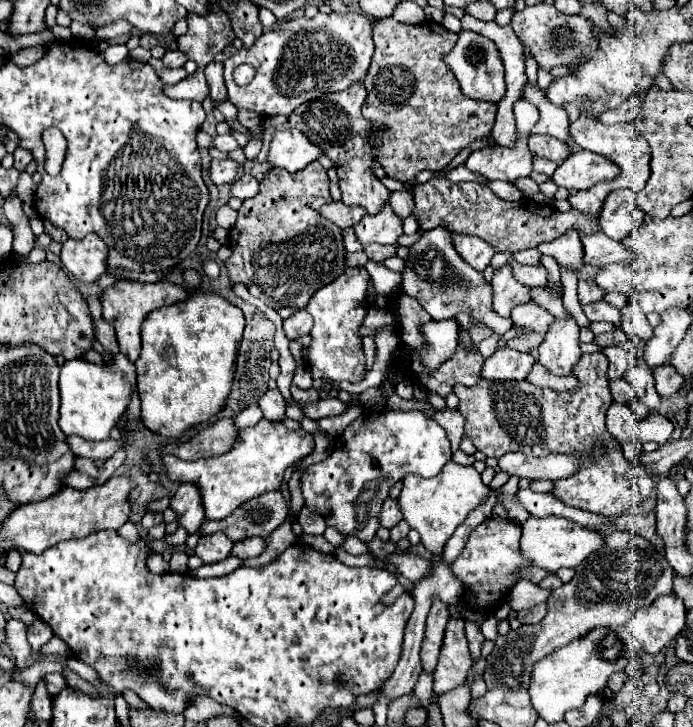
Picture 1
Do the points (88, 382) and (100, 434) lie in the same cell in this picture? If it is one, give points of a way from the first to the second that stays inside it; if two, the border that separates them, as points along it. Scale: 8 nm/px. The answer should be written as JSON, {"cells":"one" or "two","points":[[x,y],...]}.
{"cells":"one","points":[[87,408]]}

